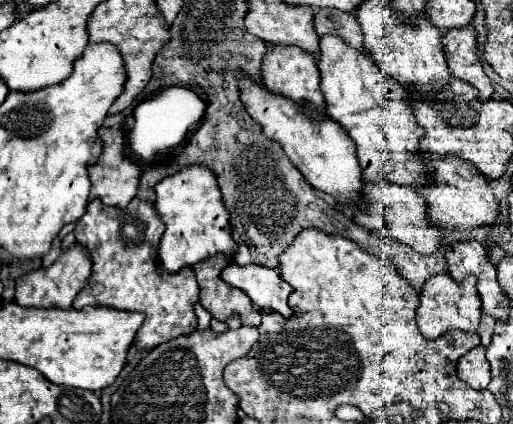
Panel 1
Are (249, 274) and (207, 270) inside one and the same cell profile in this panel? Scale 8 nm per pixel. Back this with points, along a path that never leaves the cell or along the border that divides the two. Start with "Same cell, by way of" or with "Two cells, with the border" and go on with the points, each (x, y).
Two cells, with the border (232, 261), (221, 272), (221, 278), (228, 285), (242, 289), (250, 297), (252, 303), (258, 309), (261, 309)

